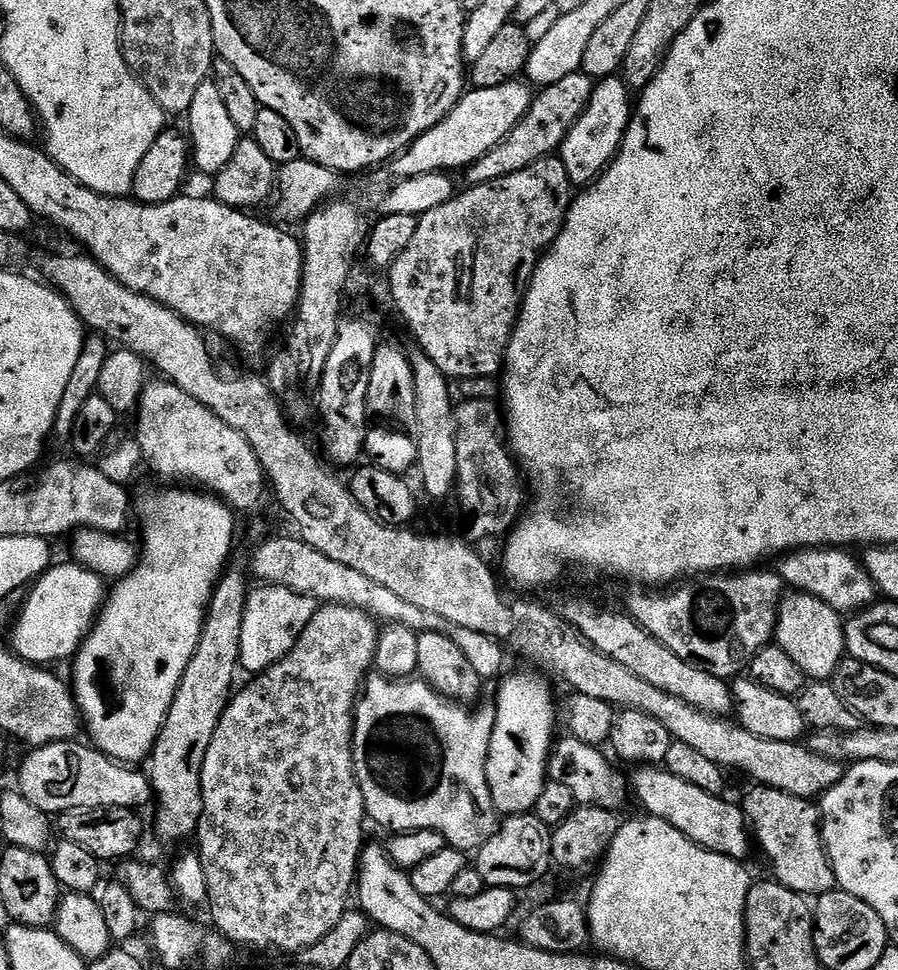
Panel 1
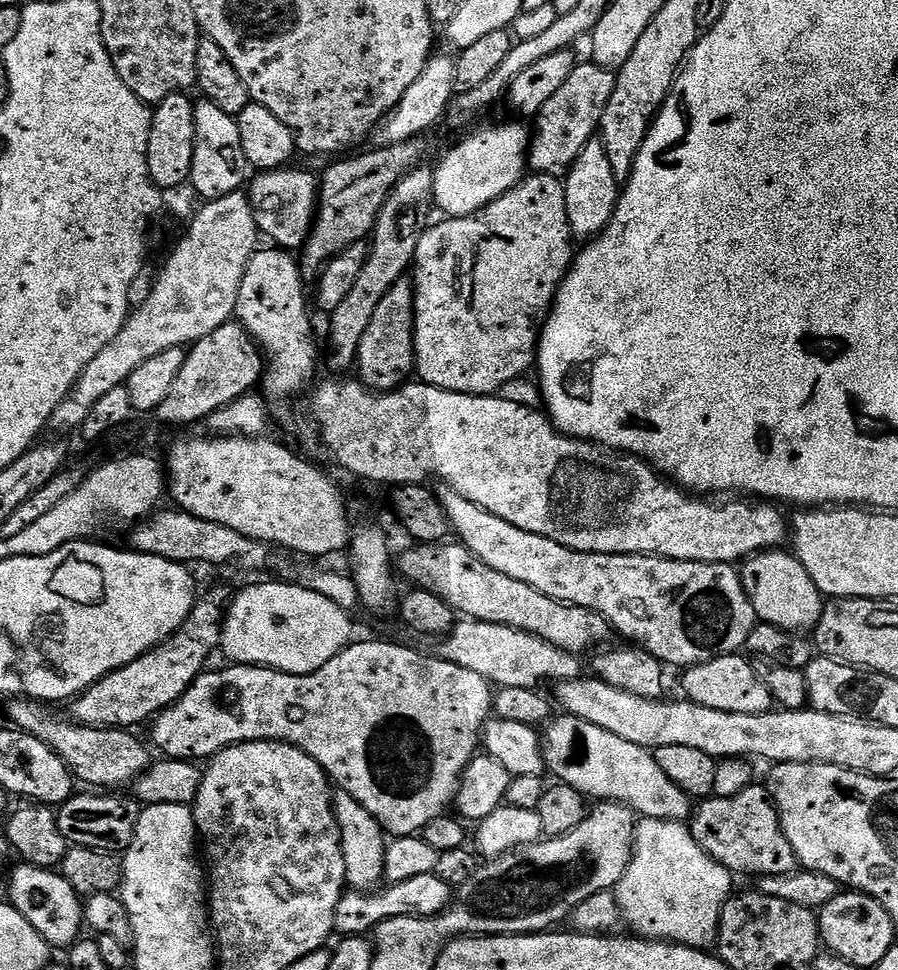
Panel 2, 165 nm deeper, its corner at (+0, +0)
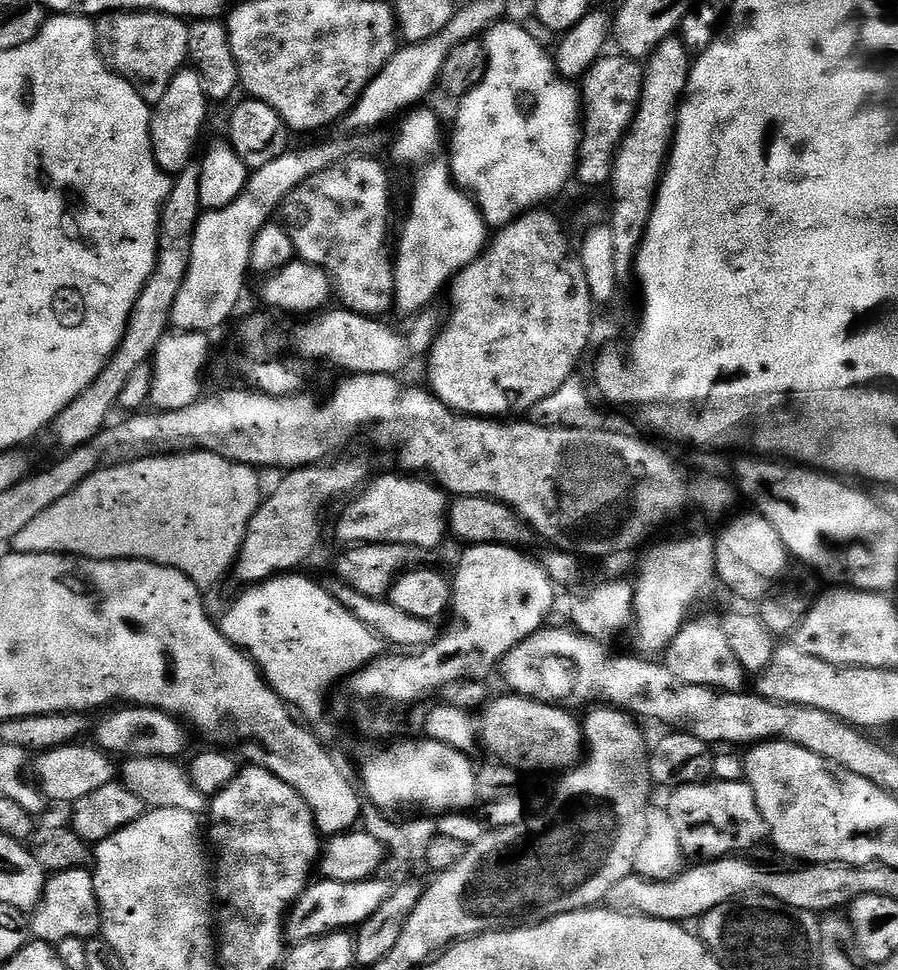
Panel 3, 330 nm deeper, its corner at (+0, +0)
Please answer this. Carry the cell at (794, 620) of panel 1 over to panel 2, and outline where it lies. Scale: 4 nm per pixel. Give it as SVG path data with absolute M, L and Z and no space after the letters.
M788 550L760 552L743 561L741 576L750 602L756 611L757 621L785 628L787 632L803 633L815 629L824 617L825 597L820 595L814 578L802 566L796 555Z

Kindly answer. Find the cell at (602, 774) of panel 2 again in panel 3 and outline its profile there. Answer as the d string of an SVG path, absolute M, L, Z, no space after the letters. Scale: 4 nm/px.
M515 694L507 695L497 695L479 713L478 727L483 747L488 747L497 761L525 773L536 772L539 768L571 769L586 748L581 721L575 720L572 717L575 715L567 708L540 704Z

